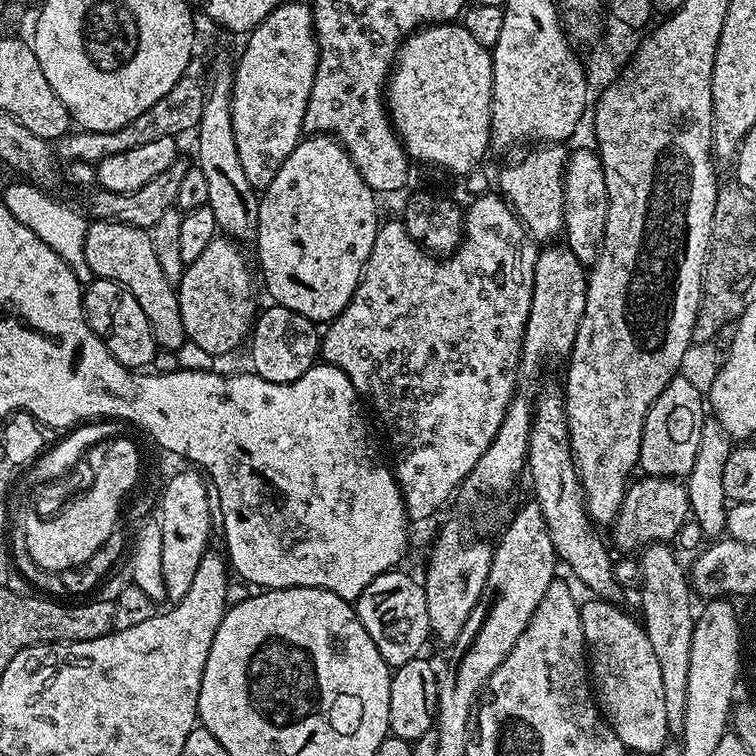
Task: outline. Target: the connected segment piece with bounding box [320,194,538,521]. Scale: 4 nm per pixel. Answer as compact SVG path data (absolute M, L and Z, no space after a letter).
M499 194L480 196L464 212L464 238L455 252L447 258L437 258L429 254L417 244L416 239L408 233L406 226L399 220L388 220L376 229L374 246L370 250L370 258L360 276L360 284L350 302L335 320L327 325L328 333L323 333L320 341L320 356L323 363L340 368L350 378L357 393L365 401L372 403L374 411L380 415L392 444L396 447L396 464L394 475L404 496L404 506L413 521L424 520L432 516L467 480L474 470L478 458L486 454L486 450L494 442L498 430L502 426L502 418L506 418L506 410L512 397L518 391L518 373L520 371L520 351L524 345L524 331L532 305L532 287L534 286L534 262L536 261L537 245L523 222L516 216L515 210L508 201Z

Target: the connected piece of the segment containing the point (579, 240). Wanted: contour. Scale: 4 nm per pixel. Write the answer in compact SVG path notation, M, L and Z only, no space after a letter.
M569 151L568 165L564 167L564 231L566 246L585 266L596 263L600 247L606 234L606 218L608 217L608 191L606 190L606 174L600 161L599 151Z

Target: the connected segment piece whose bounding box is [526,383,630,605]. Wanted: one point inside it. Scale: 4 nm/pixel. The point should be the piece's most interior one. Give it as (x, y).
(557, 487)

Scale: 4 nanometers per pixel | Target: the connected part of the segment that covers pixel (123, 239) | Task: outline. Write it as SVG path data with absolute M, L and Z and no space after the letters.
M93 219L84 236L86 262L90 266L93 277L118 282L134 298L138 298L138 306L142 306L142 314L146 314L146 322L150 322L152 337L156 339L157 349L176 354L186 339L180 313L180 297L177 289L168 281L164 273L164 264L156 253L156 244L143 228L135 228L117 220Z

